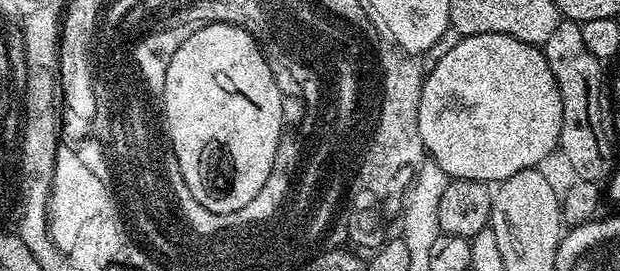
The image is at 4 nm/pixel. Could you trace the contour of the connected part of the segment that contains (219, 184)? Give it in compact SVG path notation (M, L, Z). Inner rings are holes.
M213 21L205 24L198 32L194 32L188 40L184 40L184 44L180 44L180 48L176 48L176 56L172 56L172 64L168 64L163 94L166 132L171 138L172 148L176 154L176 160L180 164L180 172L183 174L187 188L194 192L199 189L198 186L203 186L210 193L210 198L203 197L200 202L208 212L214 214L236 212L251 203L266 183L271 181L270 173L274 170L274 157L277 156L278 145L282 142L282 101L284 101L284 95L277 84L277 76L263 53L263 47L259 40L254 38L244 26L237 26L230 22Z

